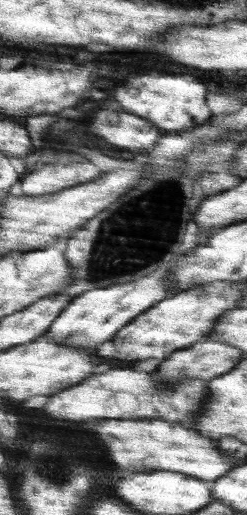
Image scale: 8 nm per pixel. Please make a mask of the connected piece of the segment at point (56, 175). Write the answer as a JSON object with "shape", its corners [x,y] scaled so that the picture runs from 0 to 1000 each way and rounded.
{"shape":[[[332,317],[316,324],[275,320],[194,320],[170,332],[130,336],[105,344],[81,359],[97,363],[97,375],[81,379],[211,379],[243,375],[259,367],[356,355],[405,346],[413,328],[381,317]]]}

